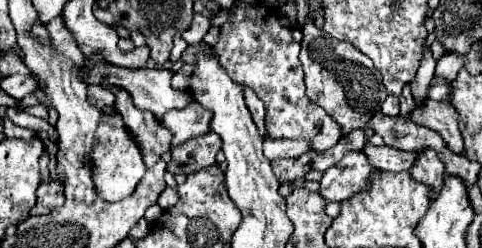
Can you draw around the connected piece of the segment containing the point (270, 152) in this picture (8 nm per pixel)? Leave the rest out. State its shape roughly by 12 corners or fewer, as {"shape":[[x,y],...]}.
{"shape":[[264,140],[264,156],[298,158],[310,152],[310,142]]}

